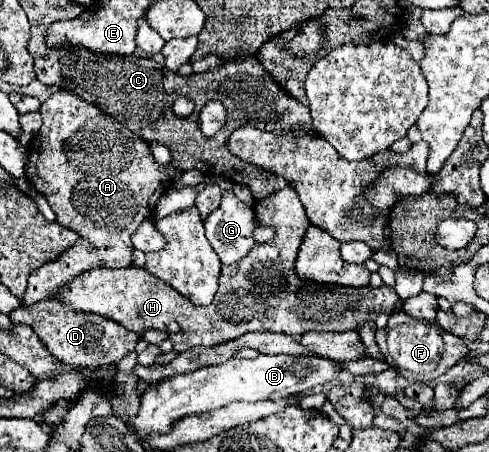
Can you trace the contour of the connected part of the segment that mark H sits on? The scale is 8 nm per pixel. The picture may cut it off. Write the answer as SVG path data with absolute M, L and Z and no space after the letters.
M286 186L270 198L256 202L256 214L262 226L272 226L276 230L276 238L254 246L254 250L250 250L240 262L230 266L224 264L220 272L220 288L214 302L208 306L192 306L168 284L136 266L122 270L88 270L74 278L66 290L60 290L56 300L66 302L76 310L116 320L139 335L148 329L166 332L176 352L186 352L192 346L216 346L246 332L282 332L294 338L310 330L346 332L356 330L358 324L366 320L374 320L380 312L392 314L398 304L398 294L388 286L348 288L298 278L294 262L298 246L310 228L310 220L306 218L304 206L294 188Z

